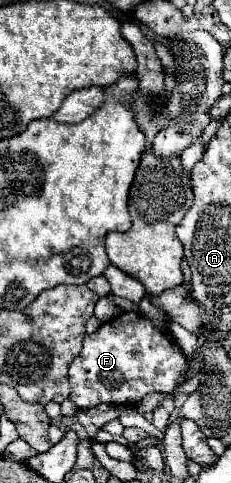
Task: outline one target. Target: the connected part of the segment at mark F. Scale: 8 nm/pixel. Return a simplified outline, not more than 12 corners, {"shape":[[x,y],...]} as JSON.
{"shape":[[138,311],[84,337],[72,403],[172,393],[186,359]]}

